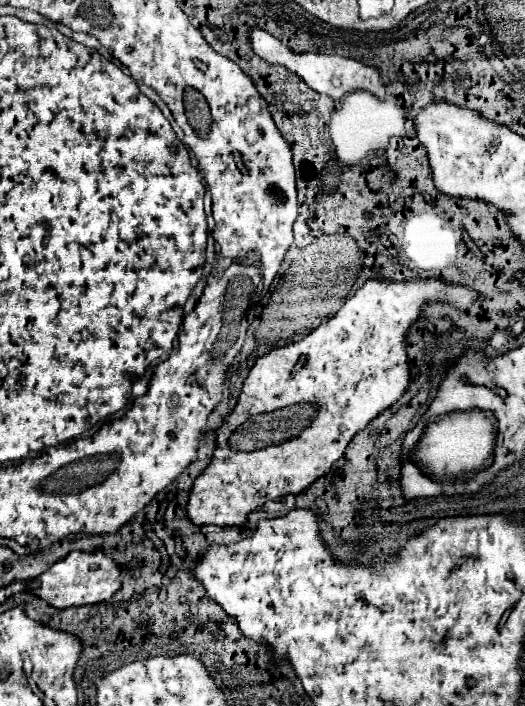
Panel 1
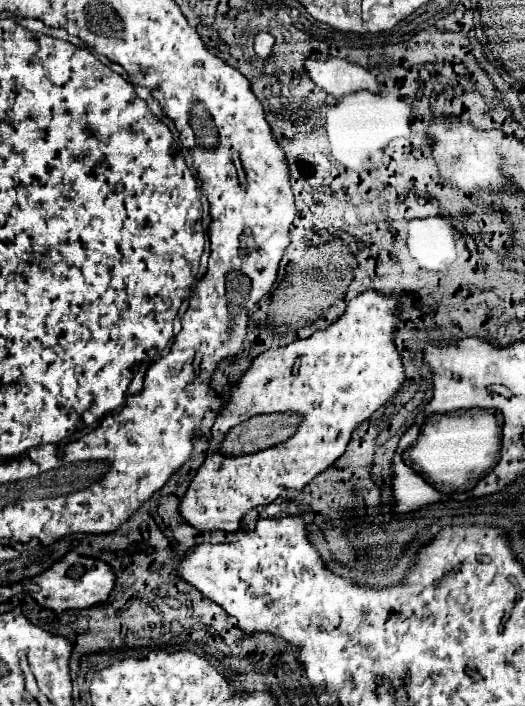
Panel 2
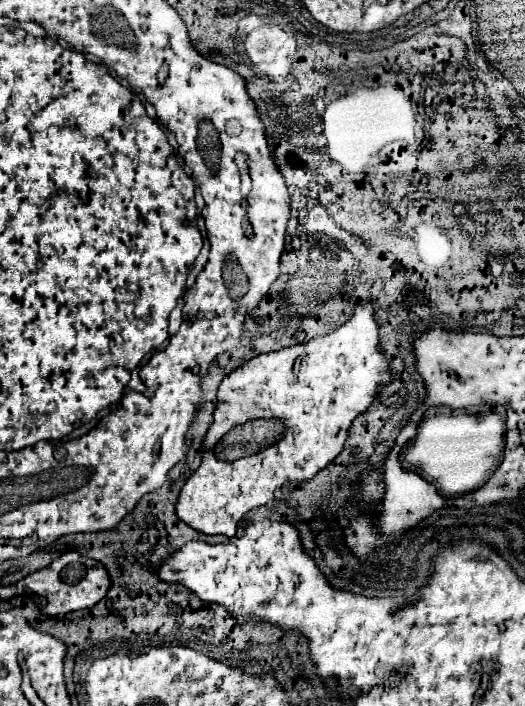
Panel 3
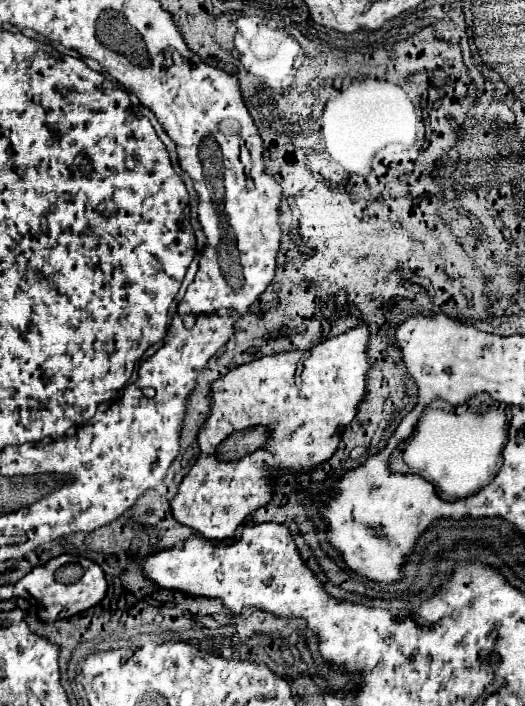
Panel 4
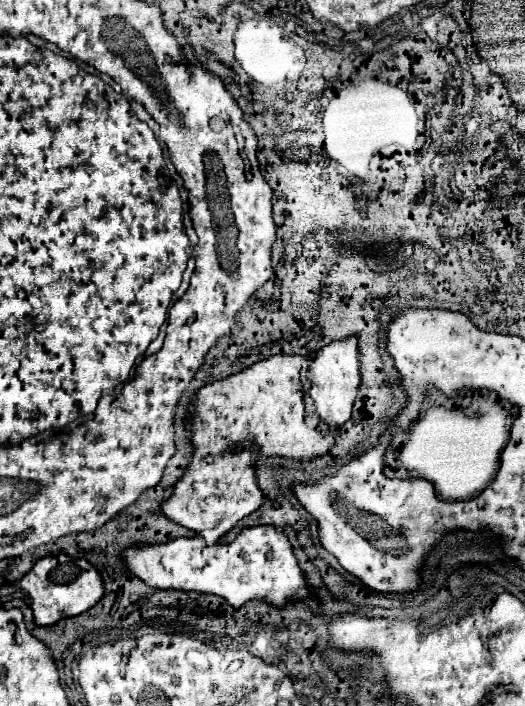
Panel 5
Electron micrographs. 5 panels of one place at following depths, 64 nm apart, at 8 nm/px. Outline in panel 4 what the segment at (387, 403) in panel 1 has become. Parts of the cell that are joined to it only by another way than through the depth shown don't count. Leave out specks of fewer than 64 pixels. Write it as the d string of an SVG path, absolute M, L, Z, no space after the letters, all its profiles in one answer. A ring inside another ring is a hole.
M360 322L346 334L328 338L308 352L290 352L302 362L298 376L288 374L296 372L294 360L284 358L286 354L280 352L238 366L212 382L210 412L198 432L200 456L180 482L178 494L170 500L172 516L180 524L198 530L206 540L232 538L248 514L268 504L272 496L268 478L274 468L312 470L326 462L336 452L344 426L352 422L356 406L364 398L370 368L366 362L368 336L368 326ZM278 372L284 376L278 376ZM254 426L268 428L268 440L260 450L234 462L216 460L214 452L222 440Z

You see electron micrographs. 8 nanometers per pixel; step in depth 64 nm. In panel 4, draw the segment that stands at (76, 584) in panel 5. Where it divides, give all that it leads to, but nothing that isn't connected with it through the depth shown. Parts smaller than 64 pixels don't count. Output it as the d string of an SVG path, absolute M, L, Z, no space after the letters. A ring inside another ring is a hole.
M62 554L58 558L48 560L42 566L36 566L20 582L30 592L30 596L40 604L38 618L42 622L70 618L70 616L76 616L80 612L96 606L106 596L106 588L108 588L104 572L96 562L92 562L88 558L70 556L70 554Z

